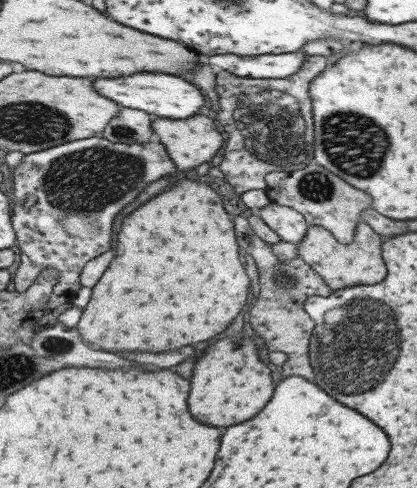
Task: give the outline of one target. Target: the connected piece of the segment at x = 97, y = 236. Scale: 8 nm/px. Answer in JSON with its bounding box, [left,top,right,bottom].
[11,136,178,310]

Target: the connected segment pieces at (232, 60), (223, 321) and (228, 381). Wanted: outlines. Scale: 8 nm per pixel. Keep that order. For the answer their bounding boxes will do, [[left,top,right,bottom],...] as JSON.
[[209,52,305,78],[77,175,251,352],[189,336,275,428]]

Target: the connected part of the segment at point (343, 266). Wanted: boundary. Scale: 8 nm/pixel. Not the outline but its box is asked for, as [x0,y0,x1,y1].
[298,223,385,292]

